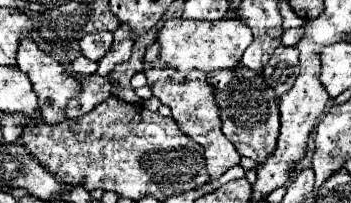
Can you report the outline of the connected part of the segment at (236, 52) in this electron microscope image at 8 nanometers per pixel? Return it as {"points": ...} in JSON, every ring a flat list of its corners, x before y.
{"points":[[168,19,144,55,144,75,148,77,152,93,172,109,172,119,178,123,180,131,204,147,210,179,218,179,230,167,236,167,240,163,240,155,220,131,222,121,218,117,218,107,214,103,214,93,206,81,206,75,214,69,232,69,240,61,250,41,250,27,238,19]]}

